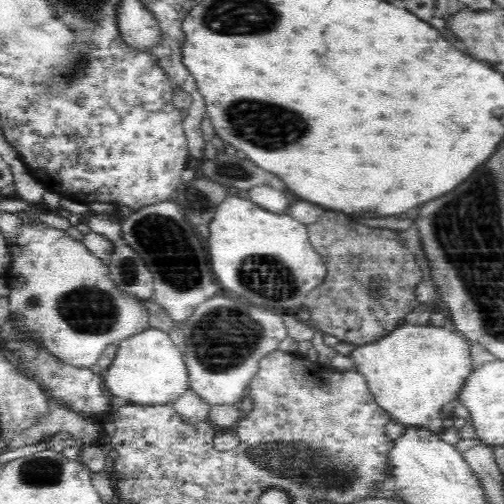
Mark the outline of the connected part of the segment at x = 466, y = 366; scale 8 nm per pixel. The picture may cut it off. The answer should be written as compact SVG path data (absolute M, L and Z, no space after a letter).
M404 321L376 342L359 345L349 356L353 358L356 370L367 376L370 391L380 406L391 412L392 419L410 425L420 423L440 434L444 434L447 429L441 420L441 409L447 409L448 404L458 396L464 378L473 370L470 344L466 342L464 335L458 330L450 330L448 326L438 326L430 321L426 324Z

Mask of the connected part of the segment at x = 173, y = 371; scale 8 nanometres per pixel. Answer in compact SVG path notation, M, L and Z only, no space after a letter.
M148 327L123 338L118 350L102 373L104 391L111 397L136 405L173 403L189 386L184 355L173 343L171 334L160 327Z

